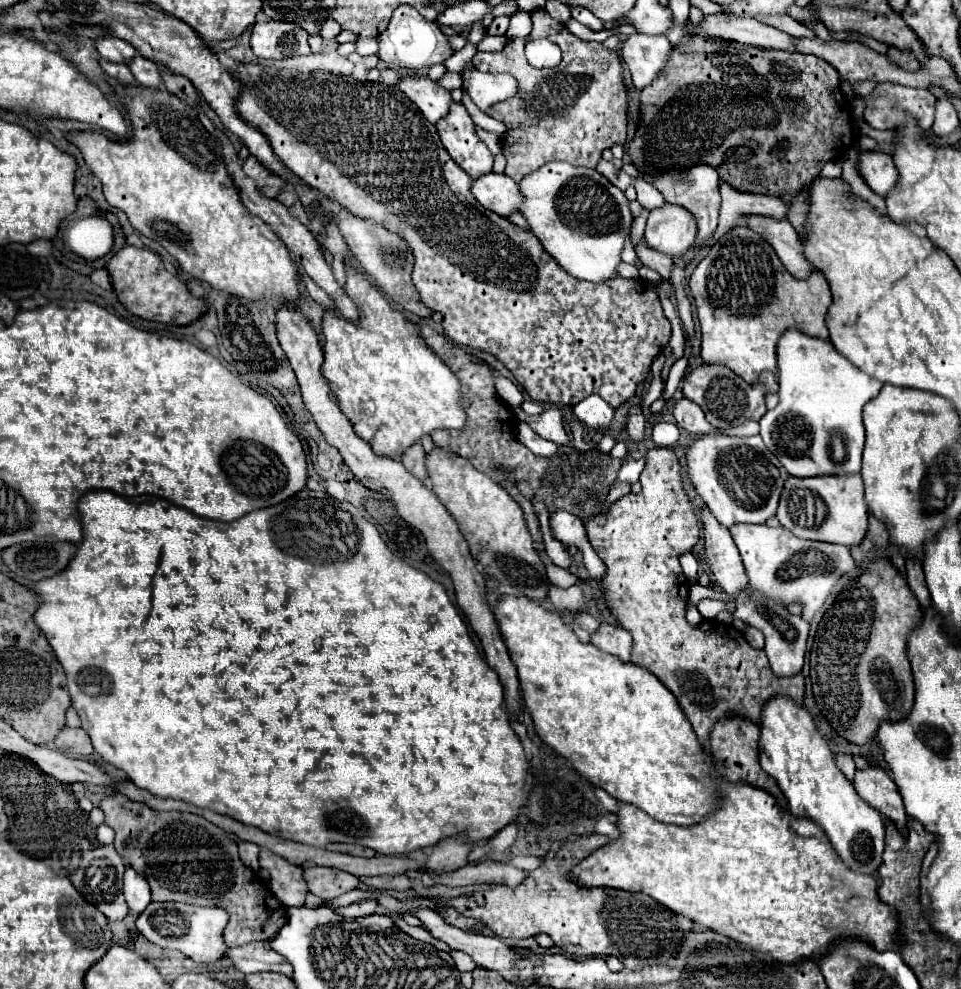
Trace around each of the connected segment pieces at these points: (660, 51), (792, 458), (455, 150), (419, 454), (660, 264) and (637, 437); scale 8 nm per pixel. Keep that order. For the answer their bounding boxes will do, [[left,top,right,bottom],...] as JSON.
[[621,34,671,88],[761,330,881,476],[437,104,493,178],[401,444,431,486],[635,242,673,280],[627,406,645,442]]

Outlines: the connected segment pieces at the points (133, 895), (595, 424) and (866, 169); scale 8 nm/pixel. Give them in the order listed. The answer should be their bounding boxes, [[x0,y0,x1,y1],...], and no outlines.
[[123,868,151,914],[573,394,615,428],[859,150,899,196]]

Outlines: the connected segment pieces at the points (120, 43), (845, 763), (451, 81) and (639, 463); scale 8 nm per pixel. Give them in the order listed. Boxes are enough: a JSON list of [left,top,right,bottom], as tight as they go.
[[97,36,137,64],[835,754,855,780],[439,72,463,90],[615,458,645,484]]

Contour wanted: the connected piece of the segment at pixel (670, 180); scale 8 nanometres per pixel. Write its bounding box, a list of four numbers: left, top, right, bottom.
[649,166,721,250]

